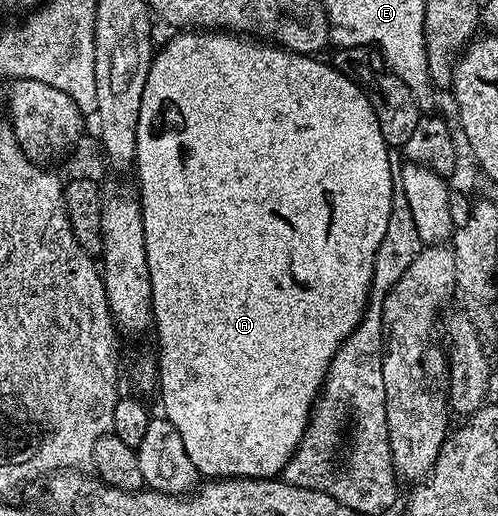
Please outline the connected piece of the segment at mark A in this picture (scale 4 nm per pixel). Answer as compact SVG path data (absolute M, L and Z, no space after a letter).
M180 30L175 33L173 40L164 44L164 49L157 51L152 58L150 74L146 74L146 86L142 90L142 106L138 110L138 126L136 127L136 162L134 173L140 183L138 199L140 202L140 217L146 234L146 262L150 270L150 286L152 287L152 322L156 332L156 344L160 347L158 355L158 393L164 403L163 415L167 417L178 430L190 462L194 462L197 473L204 478L254 478L267 480L281 475L286 462L296 452L308 429L308 419L316 403L316 395L328 373L330 362L338 350L338 346L360 324L364 310L368 307L368 291L372 289L372 274L374 258L378 254L378 246L382 246L382 237L386 234L386 226L392 209L392 185L394 183L394 168L388 143L382 138L382 130L378 130L378 118L374 118L372 100L369 93L361 85L348 76L343 76L331 63L320 61L316 56L303 56L297 52L285 52L283 48L267 42L255 42L240 34L225 33L218 30Z

